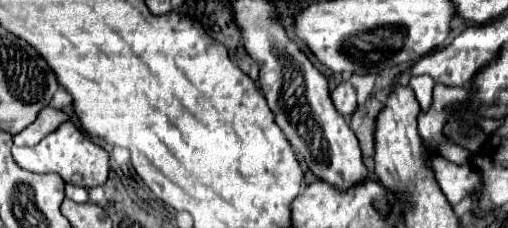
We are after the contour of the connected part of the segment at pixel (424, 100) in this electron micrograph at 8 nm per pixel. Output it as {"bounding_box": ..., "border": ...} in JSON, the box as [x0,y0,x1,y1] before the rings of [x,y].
{"bounding_box":[409,75,435,111],"border":[[[425,75],[413,77],[413,79],[409,81],[409,87],[413,89],[413,93],[415,93],[415,97],[417,97],[419,105],[421,105],[421,111],[429,111],[429,107],[431,107],[433,85],[435,85],[435,81],[433,81],[431,77],[425,77]]]}

